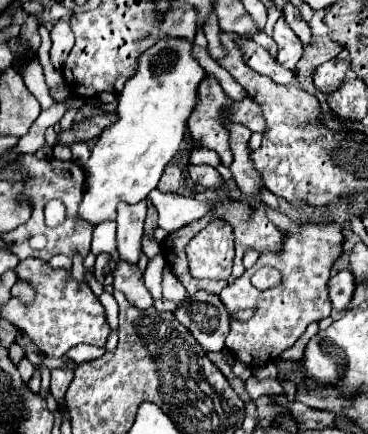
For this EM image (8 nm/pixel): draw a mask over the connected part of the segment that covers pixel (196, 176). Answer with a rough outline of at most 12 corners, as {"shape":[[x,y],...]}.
{"shape":[[205,164],[187,166],[197,186],[217,190],[223,186],[221,174]]}

